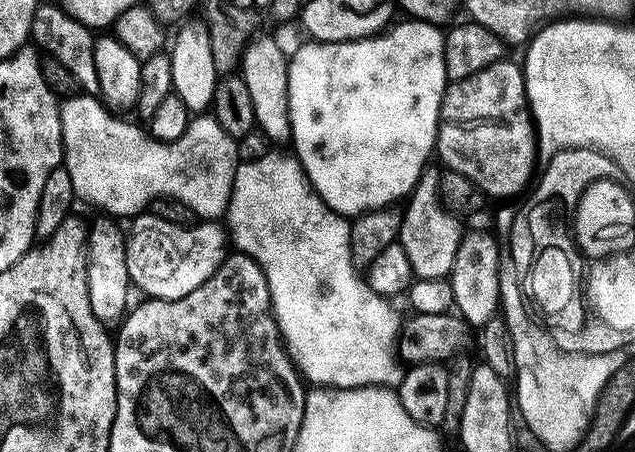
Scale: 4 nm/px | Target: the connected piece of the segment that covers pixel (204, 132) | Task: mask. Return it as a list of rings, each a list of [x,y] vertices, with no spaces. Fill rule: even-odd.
[[[94,95],[65,98],[61,102],[60,112],[64,168],[68,175],[72,175],[75,198],[82,200],[83,197],[84,200],[115,213],[110,214],[115,218],[126,217],[125,219],[141,214],[151,203],[164,197],[174,197],[177,201],[190,205],[194,214],[202,219],[218,219],[221,213],[223,216],[227,212],[230,192],[234,190],[234,170],[239,164],[238,147],[235,138],[230,137],[224,127],[220,127],[213,115],[195,116],[180,139],[158,141],[145,128],[137,129],[136,126],[121,121],[118,118],[121,116],[111,112]]]

